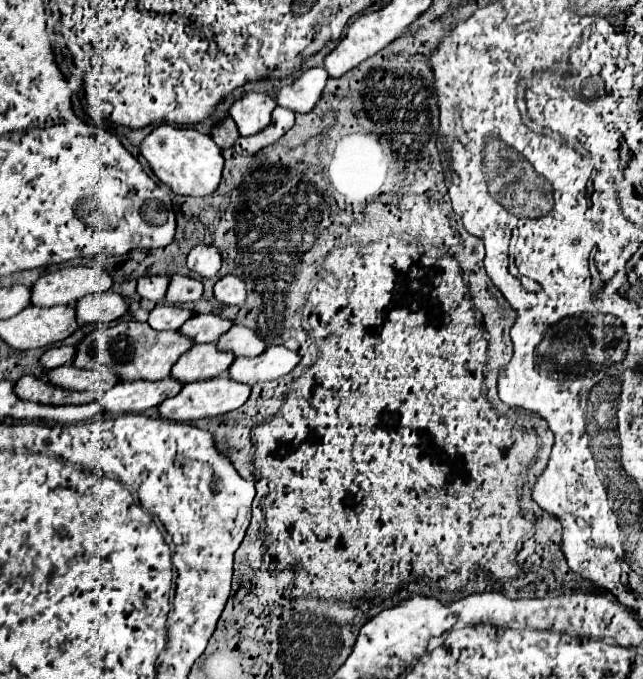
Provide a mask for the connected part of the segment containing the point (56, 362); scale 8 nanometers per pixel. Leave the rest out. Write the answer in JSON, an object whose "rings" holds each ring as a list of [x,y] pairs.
{"rings":[[[51,347],[41,355],[41,367],[45,371],[69,363],[75,355],[75,347]]]}

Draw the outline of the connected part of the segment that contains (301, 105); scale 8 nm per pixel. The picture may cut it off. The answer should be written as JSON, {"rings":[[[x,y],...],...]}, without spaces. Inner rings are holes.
{"rings":[[[323,67],[307,69],[293,85],[283,87],[277,93],[277,105],[287,107],[295,113],[309,113],[315,109],[319,99],[323,97],[325,83],[329,73]]]}

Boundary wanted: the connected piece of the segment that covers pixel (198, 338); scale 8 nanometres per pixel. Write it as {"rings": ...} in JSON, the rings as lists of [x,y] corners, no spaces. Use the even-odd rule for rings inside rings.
{"rings":[[[193,315],[185,327],[179,331],[187,337],[193,339],[193,343],[215,343],[219,335],[223,335],[233,323],[229,319],[223,319],[219,315]]]}

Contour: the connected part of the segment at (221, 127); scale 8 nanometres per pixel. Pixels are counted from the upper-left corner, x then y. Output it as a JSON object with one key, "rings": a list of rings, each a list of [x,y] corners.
{"rings":[[[223,119],[211,133],[213,141],[221,147],[221,149],[233,149],[233,143],[241,137],[237,131],[237,125],[233,123],[233,119]]]}

